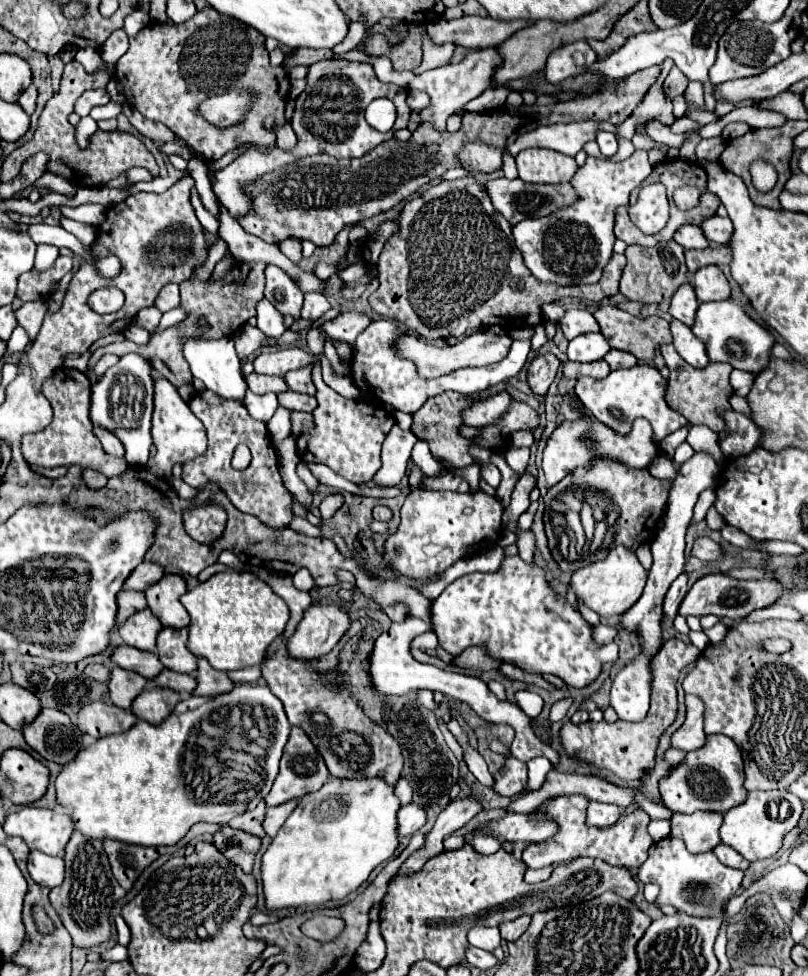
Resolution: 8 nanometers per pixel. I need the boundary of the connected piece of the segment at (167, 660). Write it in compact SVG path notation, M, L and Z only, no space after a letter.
M165 627L157 637L157 655L159 655L159 661L167 669L191 675L191 673L195 673L197 657L193 653L189 653L187 637L189 637L187 629Z

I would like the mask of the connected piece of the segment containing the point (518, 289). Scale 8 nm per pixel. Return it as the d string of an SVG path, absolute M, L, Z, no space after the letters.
M467 175L457 181L441 181L403 207L399 215L399 233L387 239L385 249L379 257L379 289L369 297L369 303L379 315L401 321L407 329L425 339L461 337L469 327L483 329L489 325L499 325L509 331L539 325L543 321L541 307L567 295L593 301L613 297L615 293L619 293L623 267L625 255L615 253L603 267L603 277L595 285L585 285L585 289L565 289L561 285L547 285L531 277L531 271L523 265L521 253L515 249L511 225L495 211L491 199L487 197L487 191L477 183L477 179Z

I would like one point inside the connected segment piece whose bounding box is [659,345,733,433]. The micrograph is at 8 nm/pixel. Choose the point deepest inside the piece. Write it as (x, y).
(695, 393)

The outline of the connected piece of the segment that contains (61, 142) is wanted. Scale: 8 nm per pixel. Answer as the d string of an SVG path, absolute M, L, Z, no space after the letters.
M71 61L65 65L63 71L63 79L61 79L61 87L59 93L53 95L53 99L45 105L41 117L39 117L39 127L33 135L31 141L27 141L23 147L15 149L3 163L3 181L11 181L13 177L19 175L19 169L23 165L25 159L29 159L31 155L35 155L37 151L47 151L49 155L49 165L47 171L61 175L65 179L71 179L73 175L73 183L81 185L81 187L97 187L97 185L107 185L111 179L119 177L121 173L125 173L131 167L145 167L153 177L159 177L159 167L157 161L151 157L149 149L135 137L129 135L125 131L97 131L91 137L89 149L81 151L77 141L75 141L75 129L73 125L69 125L67 117L73 113L73 103L79 99L79 95L83 95L83 91L87 89L95 89L95 87L105 87L111 80L109 71L101 71L95 75L87 75L83 65L79 65L77 61Z

